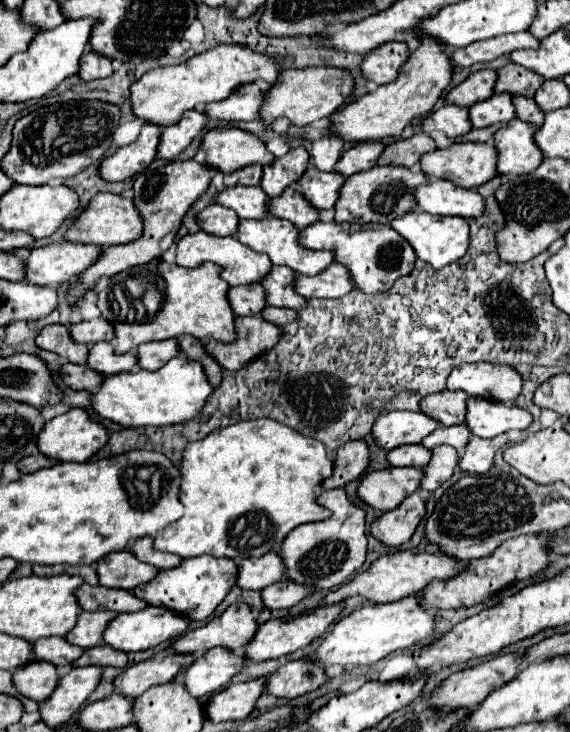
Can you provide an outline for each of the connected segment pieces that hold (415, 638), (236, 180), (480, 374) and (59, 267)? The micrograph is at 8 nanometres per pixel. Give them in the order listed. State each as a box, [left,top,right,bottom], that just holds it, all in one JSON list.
[[307,594,435,668],[225,166,263,188],[447,362,523,400],[27,242,101,286]]

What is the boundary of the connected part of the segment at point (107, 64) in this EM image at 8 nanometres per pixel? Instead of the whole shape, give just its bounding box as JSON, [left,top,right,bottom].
[77,52,113,82]

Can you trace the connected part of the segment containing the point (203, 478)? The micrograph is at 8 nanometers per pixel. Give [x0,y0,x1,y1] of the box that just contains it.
[155,418,333,558]

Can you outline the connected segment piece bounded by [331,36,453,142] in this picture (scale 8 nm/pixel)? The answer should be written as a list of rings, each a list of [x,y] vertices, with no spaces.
[[[423,36],[419,40],[419,48],[411,52],[409,60],[399,70],[399,76],[395,82],[387,86],[379,86],[375,92],[369,92],[361,96],[359,100],[353,100],[343,110],[331,114],[331,120],[335,122],[333,132],[349,142],[363,142],[363,140],[381,140],[389,136],[401,136],[403,128],[411,124],[415,118],[427,116],[443,90],[451,84],[453,68],[447,54],[447,46],[439,42],[439,38]]]

